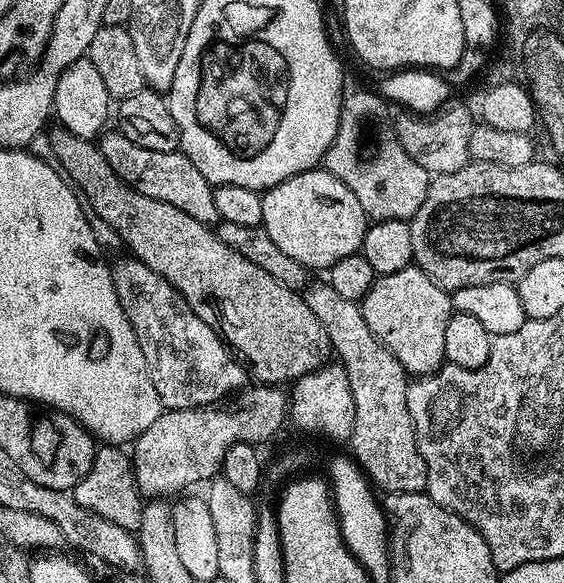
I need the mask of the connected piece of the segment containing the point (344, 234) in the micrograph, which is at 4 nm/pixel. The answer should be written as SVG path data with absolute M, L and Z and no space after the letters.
M327 170L291 176L262 195L262 226L266 234L282 254L290 254L294 262L309 270L327 270L334 262L357 255L369 223L358 198L350 194L350 186Z

